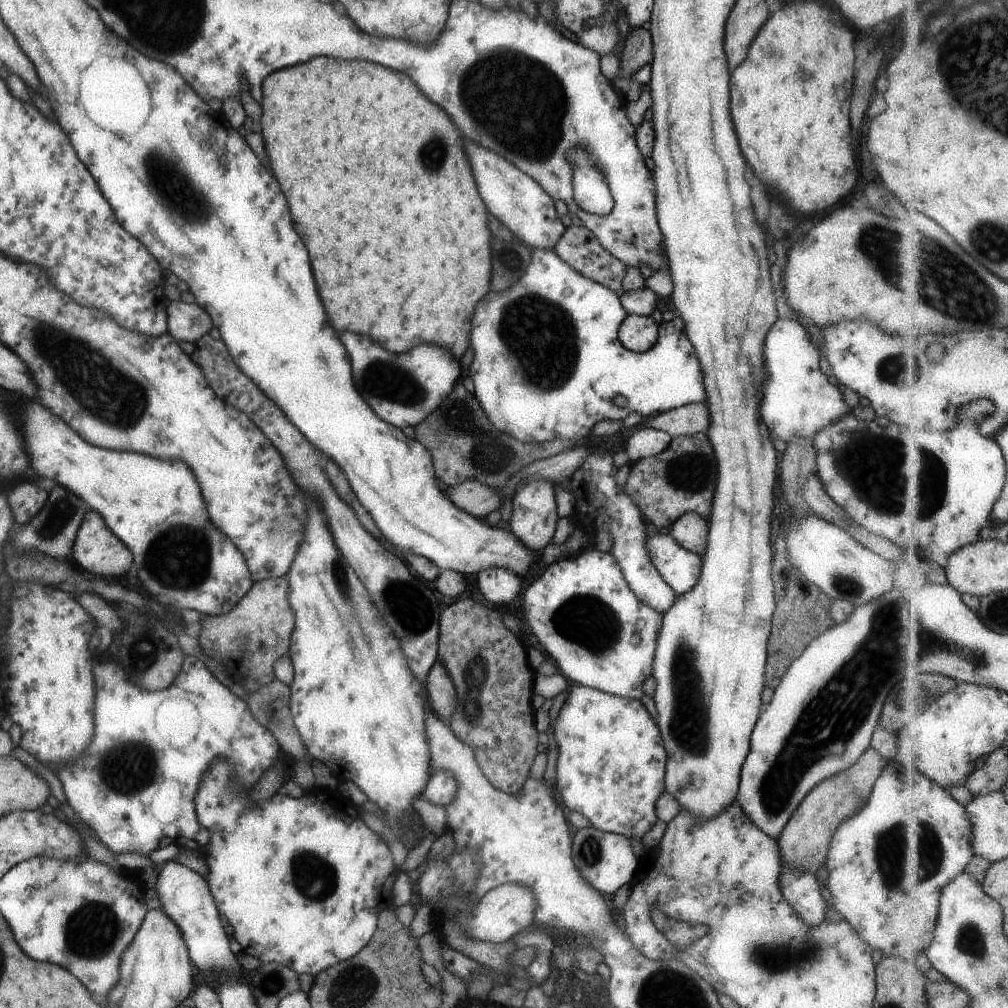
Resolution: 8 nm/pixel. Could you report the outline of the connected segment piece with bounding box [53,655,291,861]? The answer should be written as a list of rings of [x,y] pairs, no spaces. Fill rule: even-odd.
[[[184,655],[180,665],[181,668],[177,672],[174,682],[167,688],[157,690],[141,688],[139,685],[128,681],[128,676],[125,676],[125,672],[121,670],[121,665],[117,664],[117,662],[107,662],[107,660],[103,664],[93,662],[93,686],[95,686],[95,704],[92,716],[93,734],[90,736],[85,748],[82,748],[82,751],[74,759],[71,759],[68,763],[59,765],[53,772],[62,784],[66,803],[71,807],[71,810],[77,814],[77,818],[81,820],[81,823],[92,830],[93,836],[95,836],[94,839],[103,842],[115,855],[135,852],[135,854],[140,854],[143,861],[146,861],[147,854],[151,850],[157,849],[156,846],[162,838],[170,838],[178,848],[182,850],[189,849],[195,853],[197,853],[198,848],[205,846],[208,841],[207,836],[209,836],[209,832],[205,830],[205,827],[199,826],[191,802],[194,799],[201,773],[208,767],[209,760],[213,760],[215,756],[225,756],[225,759],[231,759],[234,762],[234,777],[238,785],[242,788],[242,791],[245,791],[245,788],[249,788],[259,778],[259,774],[267,768],[272,768],[275,763],[281,763],[284,768],[286,763],[291,764],[290,759],[279,746],[277,739],[251,716],[245,702],[238,696],[236,697],[219,680],[215,680],[211,676],[211,672],[203,666],[201,660],[191,655]]]

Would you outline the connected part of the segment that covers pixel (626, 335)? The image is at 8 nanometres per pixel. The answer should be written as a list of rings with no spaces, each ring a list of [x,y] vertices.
[[[626,314],[618,328],[619,342],[634,353],[649,351],[656,343],[658,327],[650,317]]]

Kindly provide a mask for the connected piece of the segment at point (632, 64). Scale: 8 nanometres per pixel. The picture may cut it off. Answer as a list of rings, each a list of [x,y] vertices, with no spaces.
[[[643,27],[629,29],[624,38],[623,56],[619,59],[623,74],[631,76],[643,64],[651,62],[651,38]]]

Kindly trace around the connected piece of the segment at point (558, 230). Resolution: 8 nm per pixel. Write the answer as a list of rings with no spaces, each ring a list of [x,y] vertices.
[[[465,144],[465,154],[473,168],[473,178],[479,196],[489,214],[501,220],[523,244],[531,249],[553,249],[556,240],[566,229],[556,217],[554,200],[524,172],[496,152],[481,148],[477,144]]]

